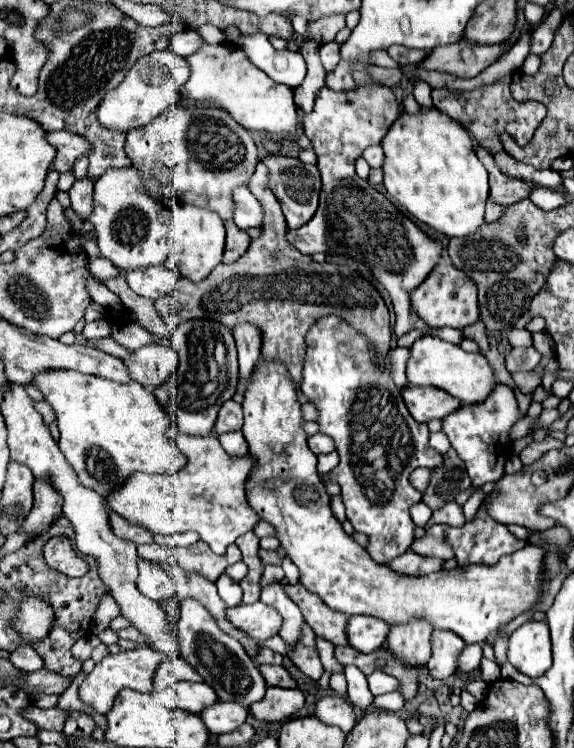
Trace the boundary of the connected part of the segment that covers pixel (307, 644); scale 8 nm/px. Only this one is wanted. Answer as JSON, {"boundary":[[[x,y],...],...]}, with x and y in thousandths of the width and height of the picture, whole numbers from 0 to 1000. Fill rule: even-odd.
{"boundary":[[[537,834],[526,837],[526,866],[519,866],[519,872],[505,872],[505,866],[498,866],[498,877],[544,909],[554,909],[564,898],[551,869],[551,848]]]}

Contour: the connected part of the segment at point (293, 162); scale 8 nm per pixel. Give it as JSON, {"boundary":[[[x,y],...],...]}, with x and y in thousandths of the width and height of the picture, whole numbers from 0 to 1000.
{"boundary":[[[463,209],[456,217],[470,227],[470,254],[491,273],[491,283],[498,289],[502,305],[530,302],[554,278],[554,262],[557,262],[557,249],[561,249],[554,222],[530,219],[519,211],[502,211],[502,209]]]}

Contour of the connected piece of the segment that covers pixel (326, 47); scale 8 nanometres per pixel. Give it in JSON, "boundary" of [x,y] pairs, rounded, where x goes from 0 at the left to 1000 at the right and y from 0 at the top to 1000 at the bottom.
{"boundary":[[[568,56],[568,59],[561,59],[557,78],[561,78],[564,94],[578,96],[585,91],[585,86],[592,83],[592,59],[589,56]]]}

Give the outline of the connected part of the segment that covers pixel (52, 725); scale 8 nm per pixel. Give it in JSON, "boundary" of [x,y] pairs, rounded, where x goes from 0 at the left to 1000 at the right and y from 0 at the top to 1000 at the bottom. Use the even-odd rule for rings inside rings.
{"boundary":[[[52,944],[42,949],[42,957],[56,965],[66,968],[66,973],[77,973],[77,976],[108,976],[111,973],[111,965],[118,960],[118,955],[105,947],[84,947],[84,949],[73,949],[73,947],[63,947],[63,944]]]}

